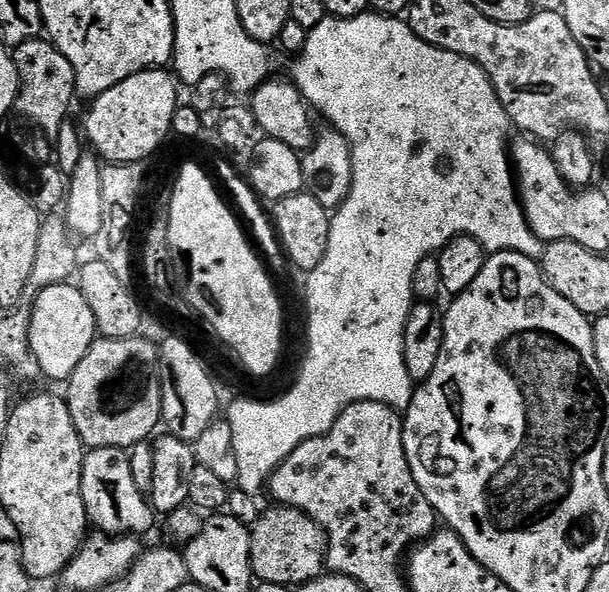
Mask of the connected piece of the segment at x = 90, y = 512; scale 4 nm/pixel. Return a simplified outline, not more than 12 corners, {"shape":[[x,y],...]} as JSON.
{"shape":[[119,448],[89,450],[81,491],[100,533],[142,536],[154,507]]}

